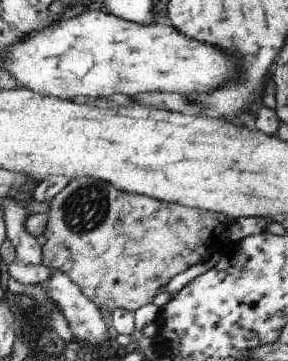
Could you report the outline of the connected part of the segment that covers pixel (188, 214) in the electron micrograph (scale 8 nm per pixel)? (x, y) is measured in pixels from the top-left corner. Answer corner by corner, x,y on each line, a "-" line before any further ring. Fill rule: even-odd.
89,177
70,180
49,202
43,236
42,257
48,268
61,271
98,310
123,309
134,312
152,302
157,289
211,254
220,254
229,243
226,232
231,219
222,214
121,192
106,182

